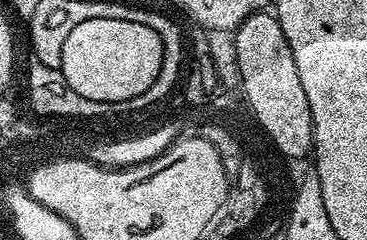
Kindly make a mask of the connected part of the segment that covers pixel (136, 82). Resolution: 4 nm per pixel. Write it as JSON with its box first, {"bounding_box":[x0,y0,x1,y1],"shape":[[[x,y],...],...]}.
{"bounding_box":[66,24,158,98],"shape":[[[87,24],[79,27],[78,31],[71,35],[70,43],[66,45],[66,76],[69,89],[75,91],[82,97],[91,98],[126,98],[126,94],[138,94],[150,78],[154,78],[154,70],[158,70],[158,41],[152,40],[152,35],[143,32],[142,26],[126,26],[125,24]]]}

